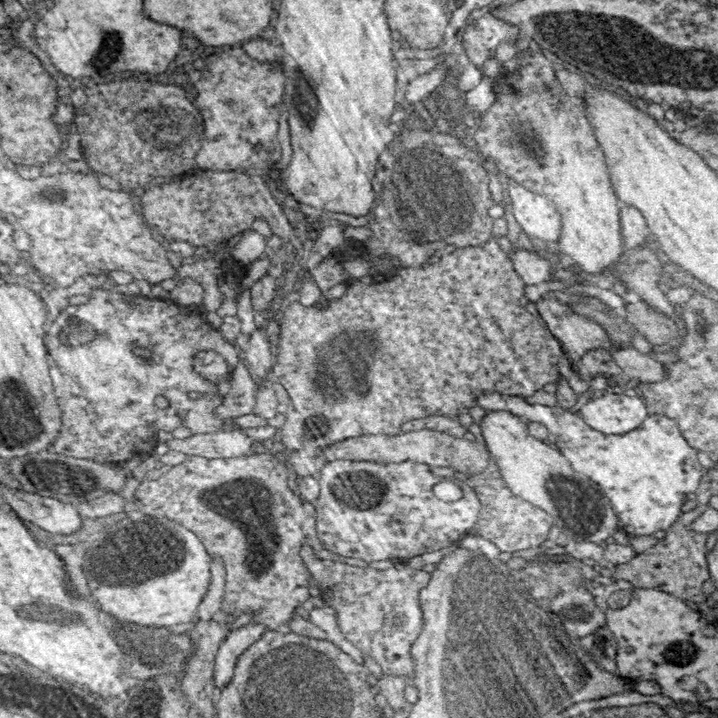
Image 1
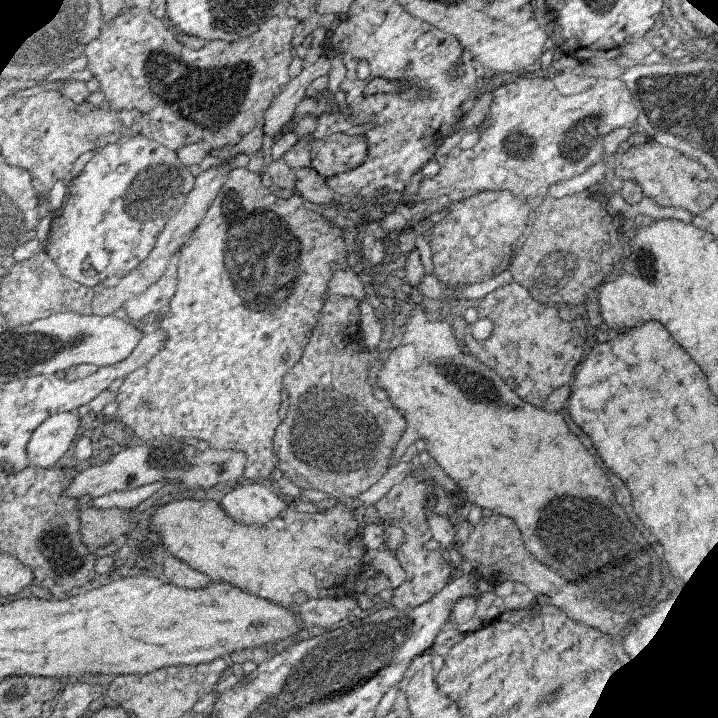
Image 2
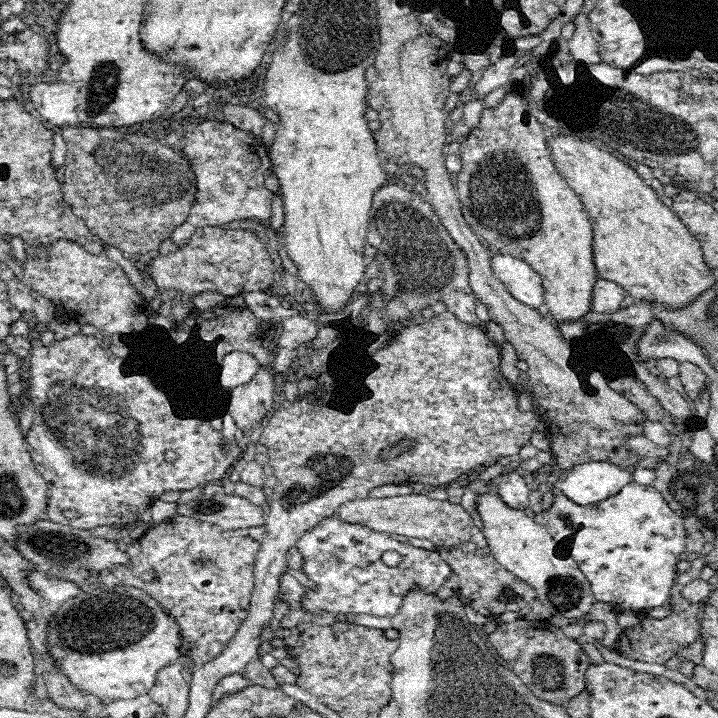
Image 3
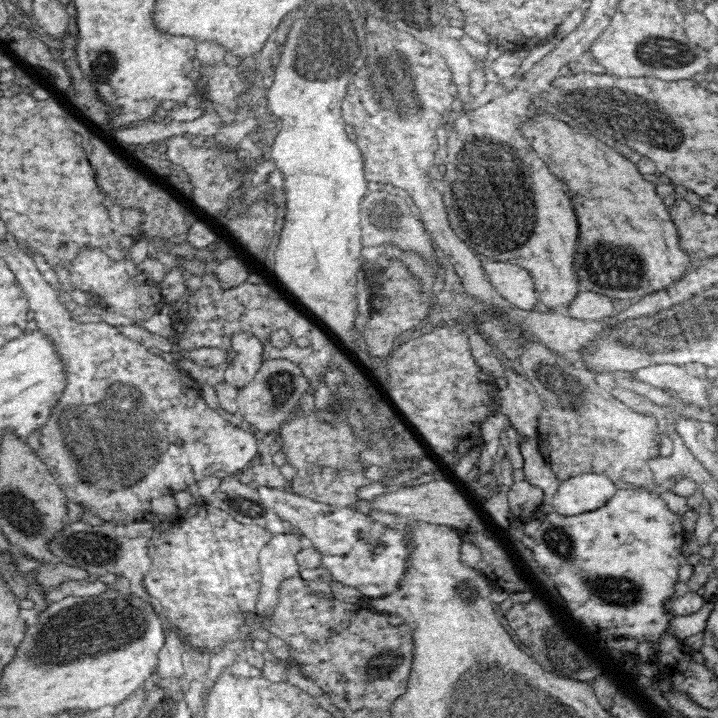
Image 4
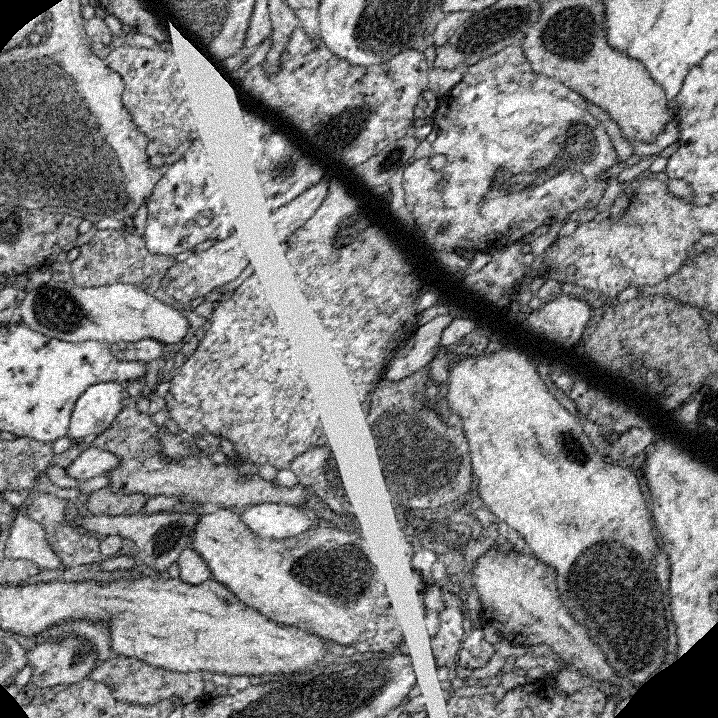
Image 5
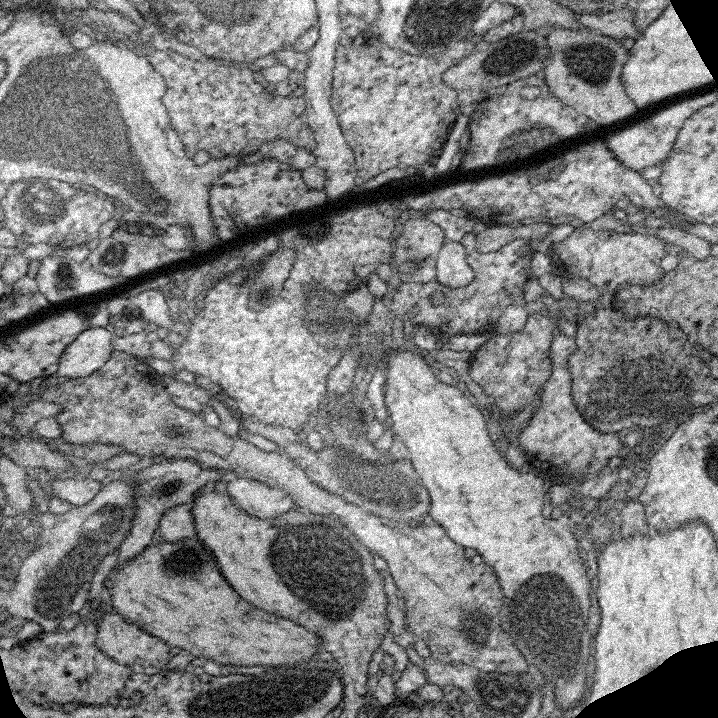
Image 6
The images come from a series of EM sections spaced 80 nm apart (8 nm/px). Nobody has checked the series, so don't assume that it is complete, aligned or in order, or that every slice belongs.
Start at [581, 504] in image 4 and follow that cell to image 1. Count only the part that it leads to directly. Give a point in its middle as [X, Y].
[610, 413]

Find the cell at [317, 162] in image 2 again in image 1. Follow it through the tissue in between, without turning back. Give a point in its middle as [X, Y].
[213, 367]

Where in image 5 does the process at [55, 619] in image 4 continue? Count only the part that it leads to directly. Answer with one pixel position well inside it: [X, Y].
[376, 0]

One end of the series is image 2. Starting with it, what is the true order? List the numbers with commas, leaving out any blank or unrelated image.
2, 1, 5, 3, 6, 4

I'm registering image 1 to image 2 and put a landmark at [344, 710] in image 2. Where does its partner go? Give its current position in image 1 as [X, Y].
[639, 16]

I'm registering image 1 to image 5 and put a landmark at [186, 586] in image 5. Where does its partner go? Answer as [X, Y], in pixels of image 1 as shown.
[644, 216]

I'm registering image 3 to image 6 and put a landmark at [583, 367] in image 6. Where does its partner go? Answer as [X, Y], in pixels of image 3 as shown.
[175, 218]

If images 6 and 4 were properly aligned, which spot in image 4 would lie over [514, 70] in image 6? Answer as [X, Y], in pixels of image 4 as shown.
[81, 531]

